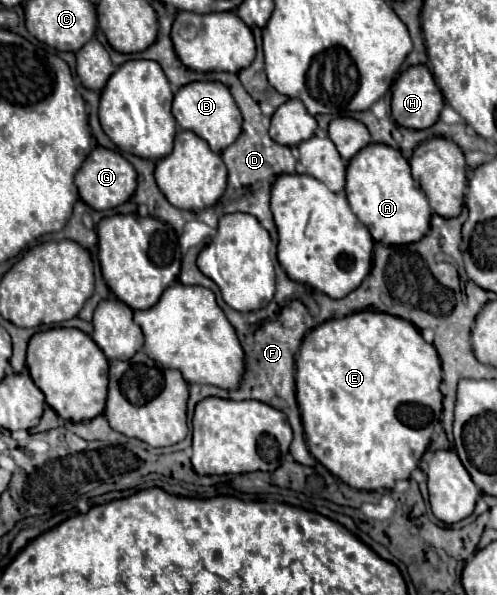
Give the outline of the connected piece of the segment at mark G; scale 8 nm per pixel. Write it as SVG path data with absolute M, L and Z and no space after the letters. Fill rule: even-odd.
M98 145L86 157L86 163L82 163L82 167L78 169L74 183L76 183L84 203L88 203L96 211L104 211L104 209L114 209L114 207L122 205L124 201L128 201L134 195L136 171L120 153L114 153L114 151Z

